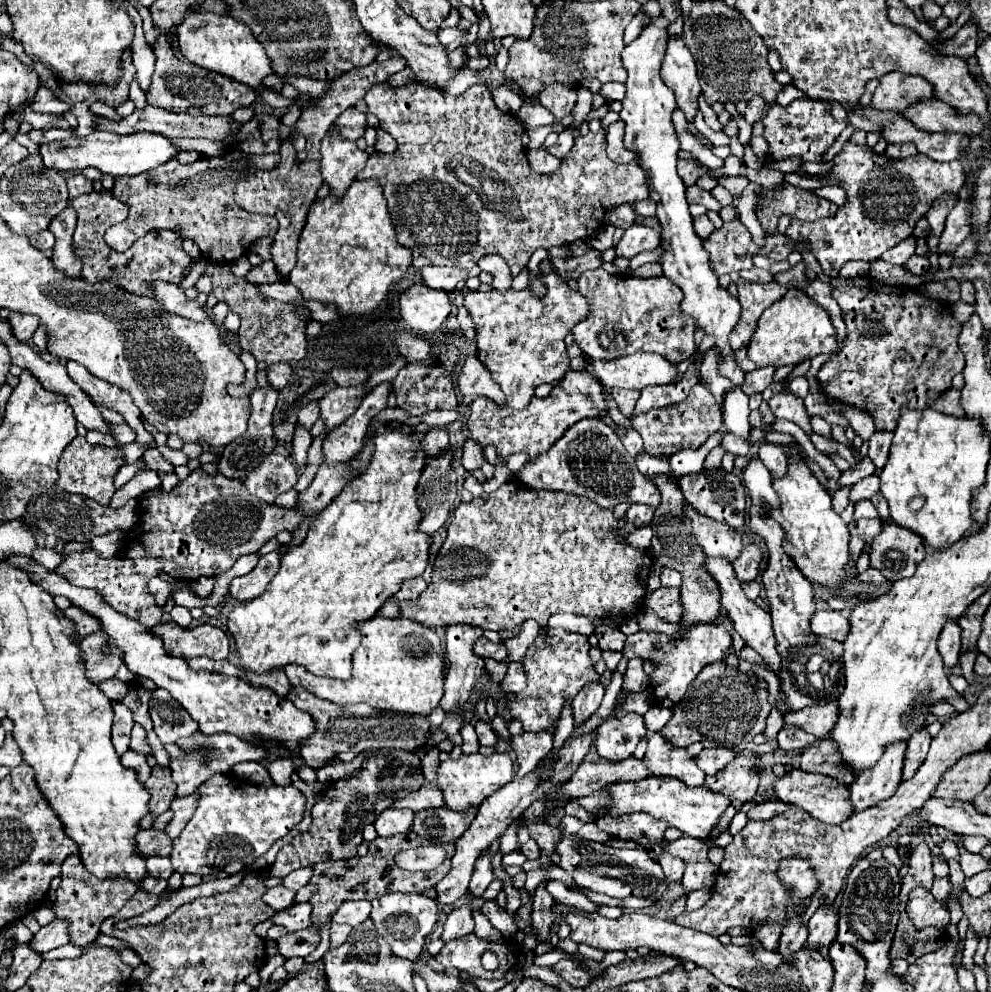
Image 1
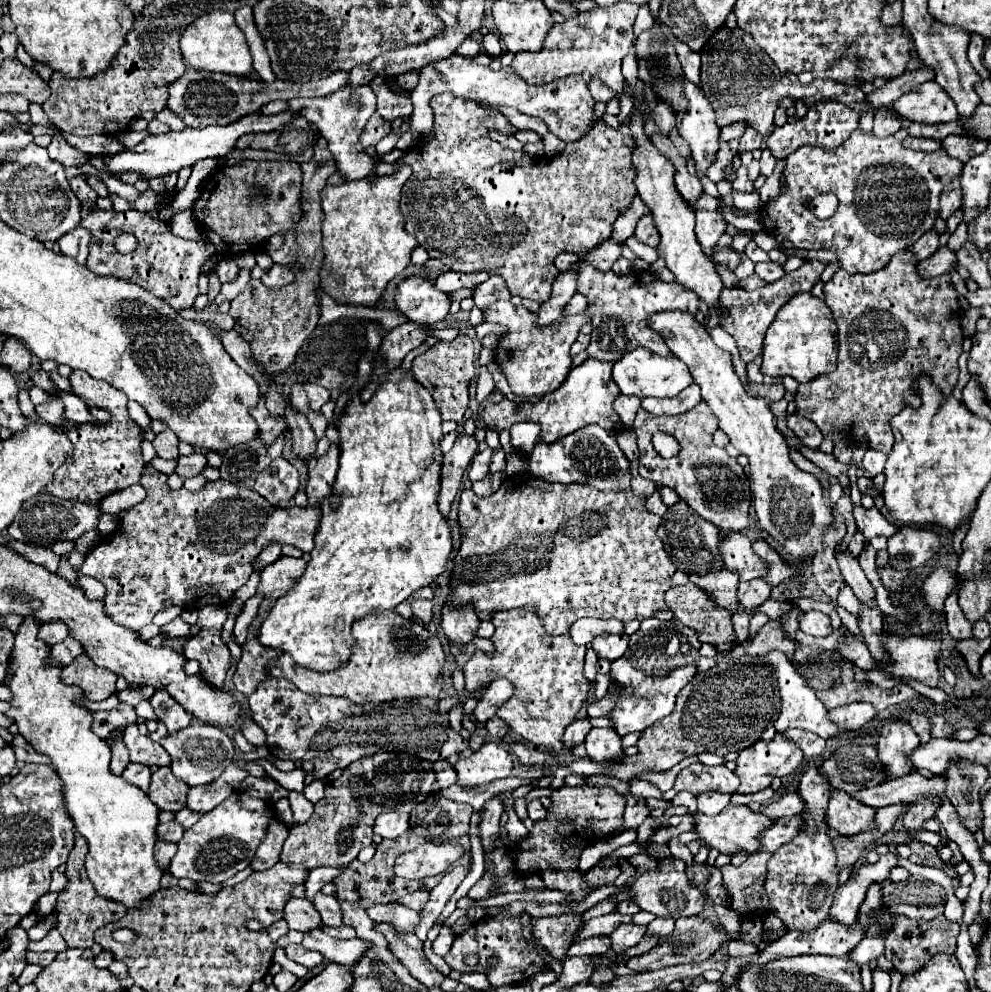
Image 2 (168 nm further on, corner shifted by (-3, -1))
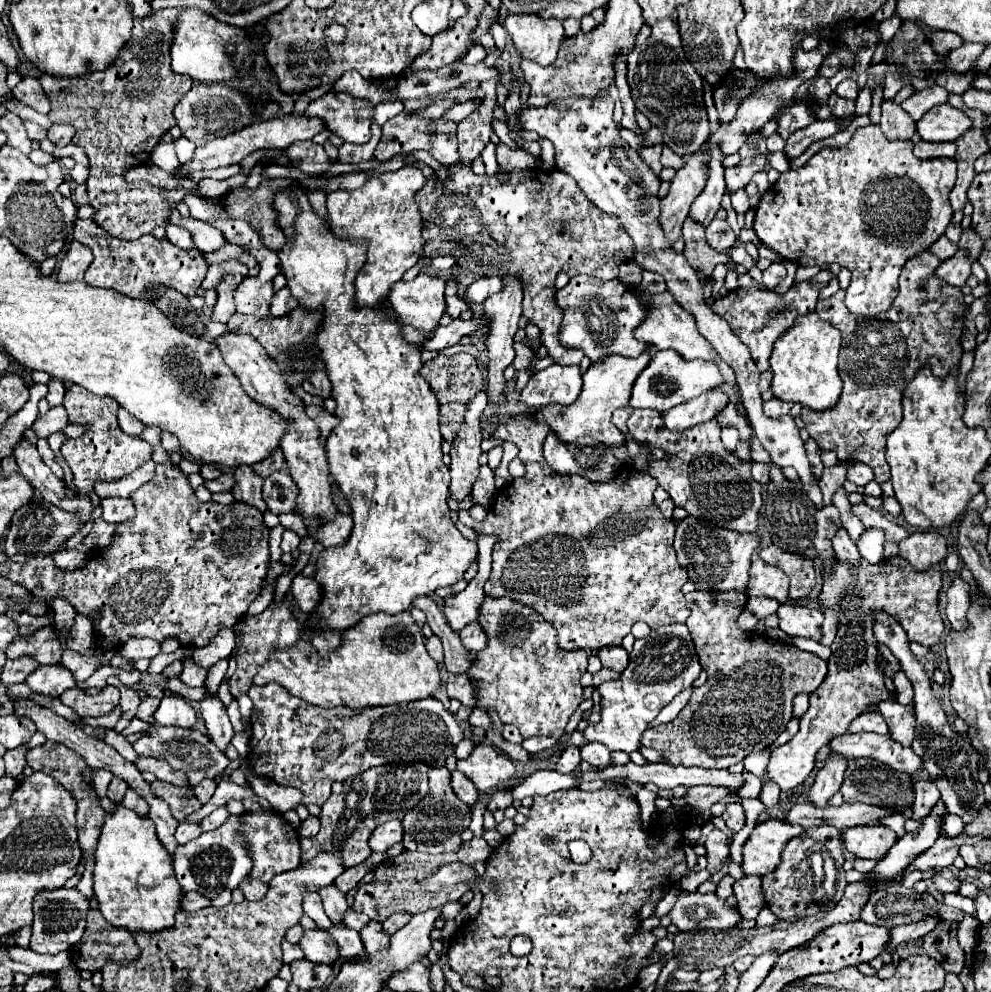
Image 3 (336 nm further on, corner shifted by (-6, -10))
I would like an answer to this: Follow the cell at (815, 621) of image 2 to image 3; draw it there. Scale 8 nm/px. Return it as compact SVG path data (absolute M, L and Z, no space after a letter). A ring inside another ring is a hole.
M780 604L778 608L778 628L784 630L788 636L802 636L818 640L822 636L822 622L824 614L818 608L794 606L794 604Z

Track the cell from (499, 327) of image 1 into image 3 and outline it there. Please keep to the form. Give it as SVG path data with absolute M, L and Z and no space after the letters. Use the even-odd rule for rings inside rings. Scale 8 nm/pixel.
M548 366L530 376L522 400L528 406L544 408L548 404L572 404L582 392L582 372L578 366Z

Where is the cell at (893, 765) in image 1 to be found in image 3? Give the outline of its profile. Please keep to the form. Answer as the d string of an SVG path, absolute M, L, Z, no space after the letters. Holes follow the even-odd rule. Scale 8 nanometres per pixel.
M886 700L878 704L880 714L884 716L886 724L890 726L890 736L898 740L900 744L910 744L914 740L914 710L908 706L902 706L896 700Z

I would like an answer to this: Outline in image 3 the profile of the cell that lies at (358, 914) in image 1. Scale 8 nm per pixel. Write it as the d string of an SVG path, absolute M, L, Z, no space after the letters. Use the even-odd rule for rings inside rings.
M304 892L302 896L302 908L304 908L304 914L310 916L318 928L332 928L334 924L330 922L330 918L324 914L324 908L322 908L322 900L316 892Z

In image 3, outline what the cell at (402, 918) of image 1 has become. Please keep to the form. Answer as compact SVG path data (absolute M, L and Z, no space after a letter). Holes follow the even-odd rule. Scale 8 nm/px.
M348 908L346 914L344 914L340 920L342 920L344 926L348 926L348 928L352 928L352 930L362 930L362 928L364 928L364 922L370 922L370 918L368 918L366 914L356 912L354 908Z

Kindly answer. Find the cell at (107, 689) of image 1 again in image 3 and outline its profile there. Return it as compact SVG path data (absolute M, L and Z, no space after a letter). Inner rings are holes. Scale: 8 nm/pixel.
M148 696L146 700L142 700L140 702L140 708L138 708L138 718L144 720L144 722L148 722L148 724L156 724L154 712L156 712L158 704L160 704L160 700L154 698L154 696Z

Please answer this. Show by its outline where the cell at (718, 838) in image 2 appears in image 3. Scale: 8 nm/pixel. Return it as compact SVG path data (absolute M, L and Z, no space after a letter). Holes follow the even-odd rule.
M766 820L758 824L748 842L744 844L744 862L742 870L746 874L766 876L774 872L780 864L780 856L784 846L792 840L804 834L802 826L792 826L784 820Z

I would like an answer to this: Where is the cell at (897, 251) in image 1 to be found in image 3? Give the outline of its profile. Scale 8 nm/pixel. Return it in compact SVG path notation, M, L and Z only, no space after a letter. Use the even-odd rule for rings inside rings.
M946 236L938 238L938 240L930 246L930 252L932 252L932 254L936 254L940 260L950 258L952 254L956 254L956 250L958 250L958 244L952 244Z

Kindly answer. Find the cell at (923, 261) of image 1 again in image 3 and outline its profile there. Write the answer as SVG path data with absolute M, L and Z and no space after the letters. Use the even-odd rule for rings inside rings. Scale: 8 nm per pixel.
M960 248L952 258L940 264L940 268L936 270L936 276L950 282L952 286L964 286L968 276L972 274L970 268L972 268L972 262L968 260L968 250Z

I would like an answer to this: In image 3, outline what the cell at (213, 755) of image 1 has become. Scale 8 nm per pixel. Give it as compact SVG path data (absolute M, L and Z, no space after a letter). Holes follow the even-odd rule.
M154 724L148 730L142 732L142 736L132 744L138 756L150 756L158 760L166 760L174 770L184 770L188 774L190 786L196 786L204 778L216 778L220 772L226 770L228 758L216 746L208 740L206 734L200 734L198 730L186 730L178 726L162 726Z

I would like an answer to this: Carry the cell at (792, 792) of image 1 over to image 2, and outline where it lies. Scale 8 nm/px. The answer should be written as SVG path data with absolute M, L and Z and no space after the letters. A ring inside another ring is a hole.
M831 787L831 797L825 817L827 817L827 825L833 827L839 835L873 829L873 813L875 813L873 807L863 805L849 793Z

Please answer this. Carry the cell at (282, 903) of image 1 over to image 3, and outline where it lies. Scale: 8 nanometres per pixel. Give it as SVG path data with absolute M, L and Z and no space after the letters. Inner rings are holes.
M306 930L304 938L300 940L300 946L312 962L322 962L322 964L334 964L340 954L338 954L338 944L330 938L326 930Z

